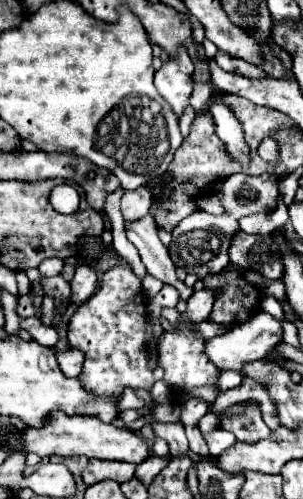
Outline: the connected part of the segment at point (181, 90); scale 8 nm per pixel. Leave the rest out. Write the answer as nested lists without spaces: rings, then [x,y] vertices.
[[[178,58],[178,62],[166,62],[154,76],[154,86],[160,96],[172,106],[172,112],[182,118],[184,108],[190,104],[192,86],[190,78],[190,58]]]

